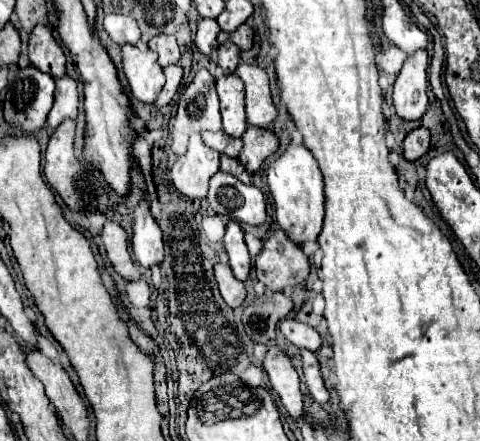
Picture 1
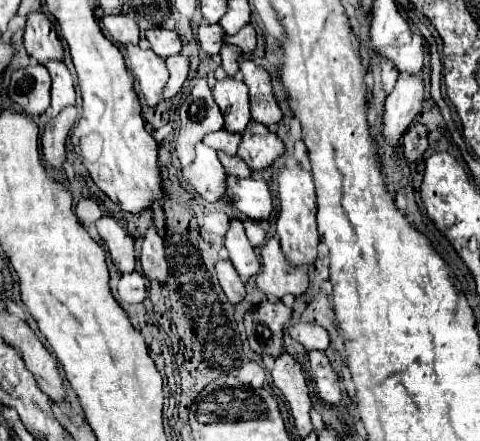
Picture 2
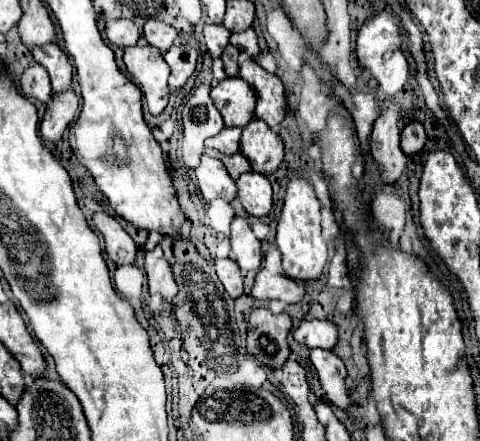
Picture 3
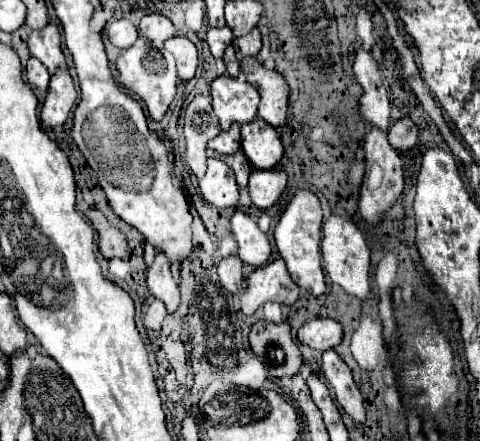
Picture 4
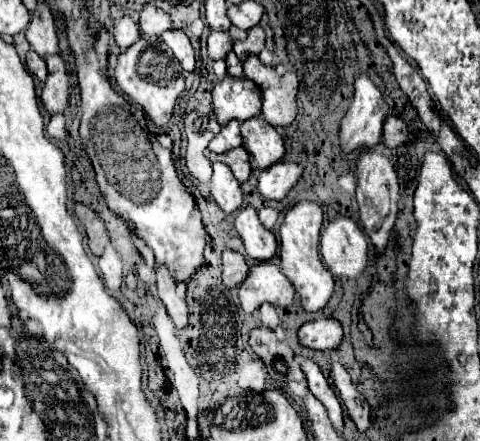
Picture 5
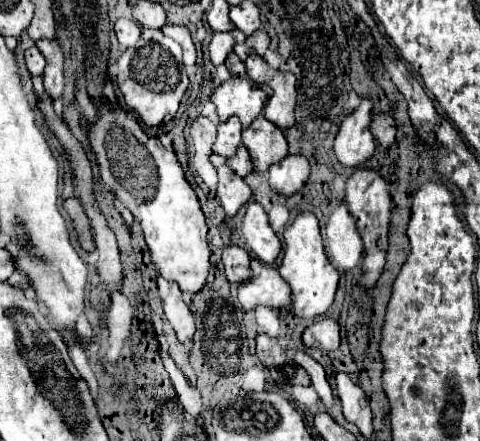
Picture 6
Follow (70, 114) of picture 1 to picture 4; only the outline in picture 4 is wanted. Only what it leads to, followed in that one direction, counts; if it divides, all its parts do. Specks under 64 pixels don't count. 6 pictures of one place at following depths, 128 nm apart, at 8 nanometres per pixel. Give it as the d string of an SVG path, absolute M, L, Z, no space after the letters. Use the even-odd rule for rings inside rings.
M46 24L42 30L30 32L28 36L28 48L30 54L48 68L50 74L56 72L56 68L64 66L64 54L60 48L60 32L56 24Z

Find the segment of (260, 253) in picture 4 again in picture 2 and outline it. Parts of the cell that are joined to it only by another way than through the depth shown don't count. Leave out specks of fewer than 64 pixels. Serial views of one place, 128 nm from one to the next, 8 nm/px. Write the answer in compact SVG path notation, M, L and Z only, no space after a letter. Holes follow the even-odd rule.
M234 218L230 222L230 230L226 234L226 248L230 252L230 260L232 260L234 268L236 268L236 272L244 280L258 274L258 268L260 268L258 256L256 256L252 244L250 244L250 240L246 238L242 220L238 220L238 218Z

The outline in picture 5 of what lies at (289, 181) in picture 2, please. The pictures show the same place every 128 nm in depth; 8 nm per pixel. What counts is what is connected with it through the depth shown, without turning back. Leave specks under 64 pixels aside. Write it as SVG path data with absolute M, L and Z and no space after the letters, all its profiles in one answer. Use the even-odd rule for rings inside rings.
M302 200L294 208L290 208L286 218L284 218L284 224L280 228L282 272L296 288L296 294L300 296L300 304L306 312L322 310L334 292L334 278L324 268L324 264L318 256L320 228L322 228L322 210L316 202L310 202L310 200Z

